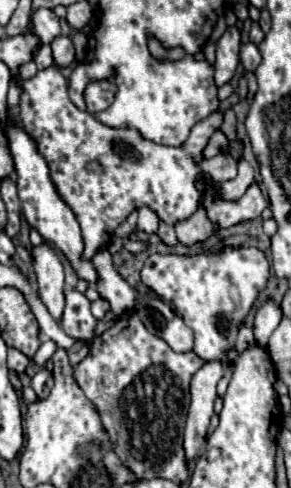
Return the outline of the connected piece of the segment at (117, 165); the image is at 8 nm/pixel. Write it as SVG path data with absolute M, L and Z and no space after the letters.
M50 66L50 68L40 70L34 78L22 80L20 118L22 118L22 124L24 124L26 132L38 142L40 154L46 158L46 162L50 166L52 180L58 188L58 194L72 208L72 212L74 212L74 216L80 224L82 240L84 240L84 252L82 252L84 260L90 260L98 250L106 248L114 238L114 230L128 218L128 214L134 208L138 210L144 204L148 204L158 214L160 220L174 226L176 222L186 220L198 208L200 198L204 198L208 218L212 222L216 222L218 226L222 226L222 228L230 228L230 226L234 226L242 220L258 218L262 214L262 210L268 206L266 198L262 200L262 190L256 182L248 186L246 194L238 202L214 200L214 186L206 194L200 194L196 190L196 176L200 174L200 170L196 168L196 160L202 160L204 146L208 144L212 132L218 130L220 124L222 124L222 114L220 112L214 112L208 118L204 118L202 122L198 122L192 128L190 138L186 140L186 144L180 146L180 148L154 144L150 140L144 140L136 130L130 130L130 128L120 128L118 130L118 128L104 126L92 114L78 110L68 98L68 82L64 80L64 76L60 74L60 70L56 66Z

